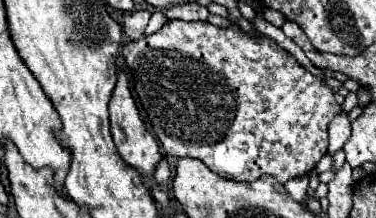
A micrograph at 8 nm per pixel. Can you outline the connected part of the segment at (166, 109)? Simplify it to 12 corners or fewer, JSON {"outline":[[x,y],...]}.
{"outline":[[174,19],[124,45],[166,155],[310,173],[340,113],[268,37]]}

